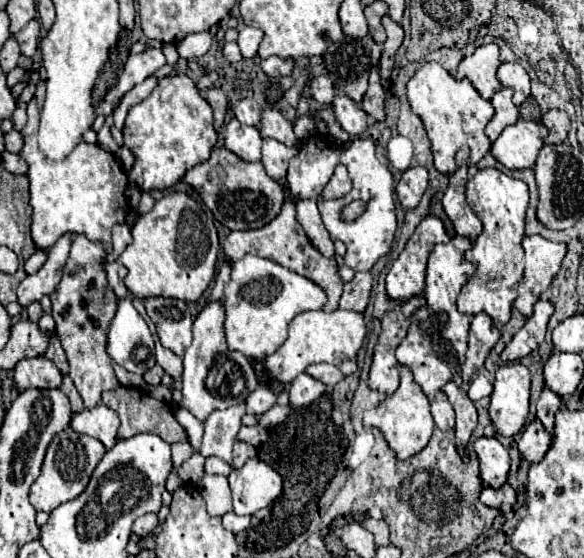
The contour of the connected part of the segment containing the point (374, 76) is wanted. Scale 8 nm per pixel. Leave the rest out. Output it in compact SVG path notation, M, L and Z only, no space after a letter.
M374 68L370 72L370 86L368 86L368 90L362 98L362 110L378 122L382 122L386 118L386 112L384 112L384 86L380 82L378 68Z

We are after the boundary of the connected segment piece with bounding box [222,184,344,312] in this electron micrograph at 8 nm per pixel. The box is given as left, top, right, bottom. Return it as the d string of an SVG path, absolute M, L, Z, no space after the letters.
M284 184L284 206L282 206L282 212L270 222L266 224L264 228L258 228L258 230L246 230L246 232L230 232L228 238L224 240L224 254L226 254L226 260L230 264L238 262L244 254L256 254L256 256L262 256L262 258L268 258L268 260L274 260L278 264L282 264L284 268L312 280L314 284L318 284L328 300L324 304L324 312L332 312L338 308L338 300L340 300L340 294L342 294L342 286L344 282L340 280L338 276L338 262L334 258L326 258L322 256L312 244L310 244L310 238L306 236L304 228L298 224L296 220L296 200L288 188L288 184Z

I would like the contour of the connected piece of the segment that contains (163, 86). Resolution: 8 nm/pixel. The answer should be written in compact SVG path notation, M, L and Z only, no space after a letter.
M170 74L160 78L156 88L150 92L148 98L134 104L126 116L126 138L124 146L128 146L136 158L132 170L128 172L128 180L136 182L144 192L150 190L166 190L174 186L188 170L206 162L210 152L218 140L218 134L212 124L212 110L210 104L198 94L196 84L186 74Z

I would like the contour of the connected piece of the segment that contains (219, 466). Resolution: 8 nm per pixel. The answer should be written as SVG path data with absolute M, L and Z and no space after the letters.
M212 456L212 458L206 458L204 470L206 470L206 474L224 474L224 476L228 476L232 468L226 462L222 462L220 458L214 458Z

